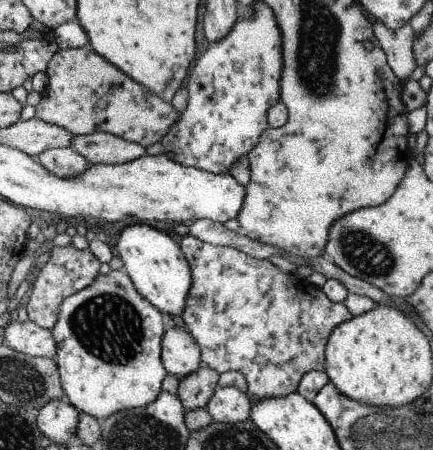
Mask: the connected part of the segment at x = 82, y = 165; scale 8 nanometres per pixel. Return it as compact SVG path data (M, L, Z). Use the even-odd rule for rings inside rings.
M73 147L48 148L36 158L46 170L53 171L60 178L72 178L89 170L89 160L78 154Z

